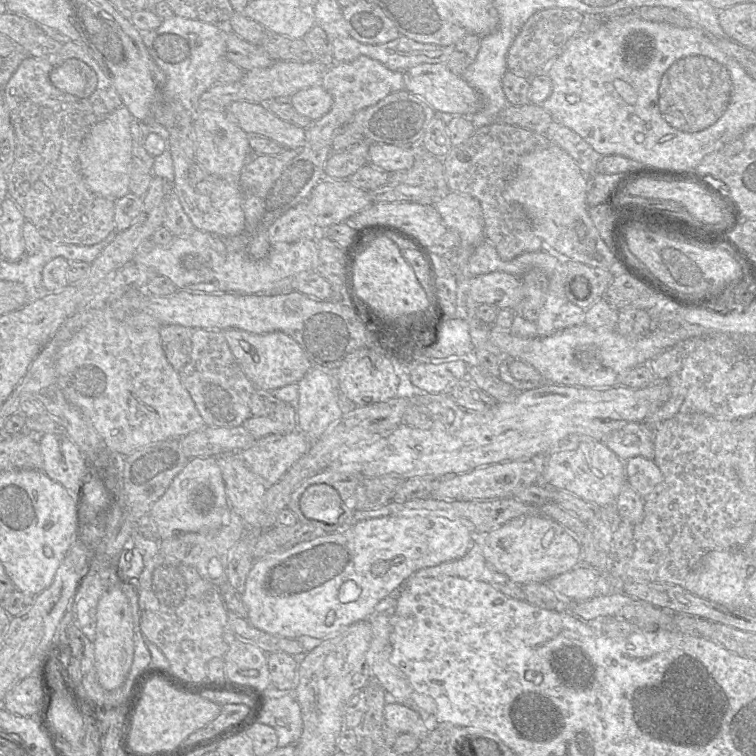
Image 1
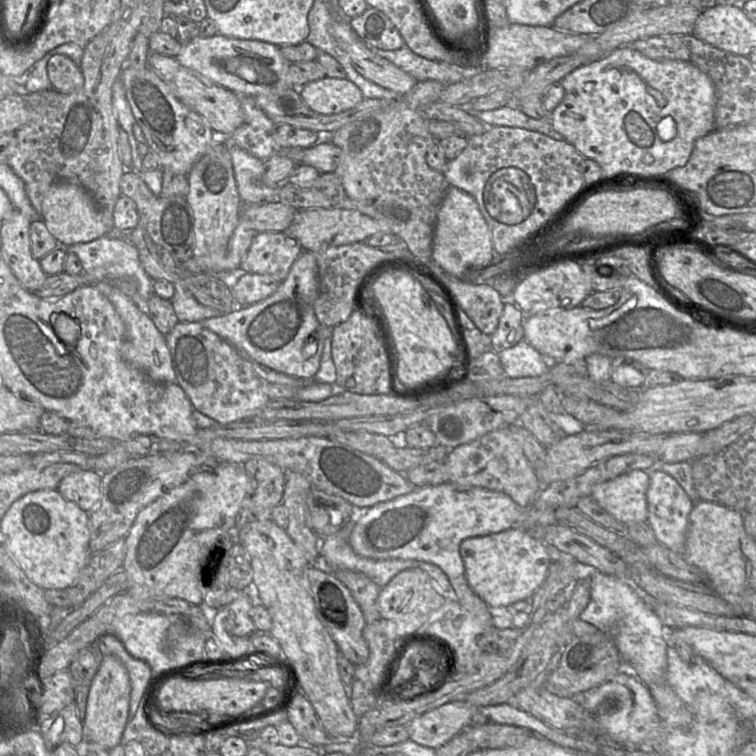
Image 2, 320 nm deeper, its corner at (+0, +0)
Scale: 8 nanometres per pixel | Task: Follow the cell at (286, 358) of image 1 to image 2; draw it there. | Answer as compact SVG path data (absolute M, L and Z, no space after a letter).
M302 251L288 276L271 296L252 305L236 307L228 314L205 319L201 324L257 363L303 381L312 381L320 367L325 337L332 331L332 328L321 325L315 316L314 302L318 292L319 275L315 254Z

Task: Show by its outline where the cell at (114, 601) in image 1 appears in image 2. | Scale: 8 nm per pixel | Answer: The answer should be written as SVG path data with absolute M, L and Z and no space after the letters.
M105 655L94 675L87 699L83 730L88 739L103 750L118 746L128 722L131 685L122 662L113 655Z

